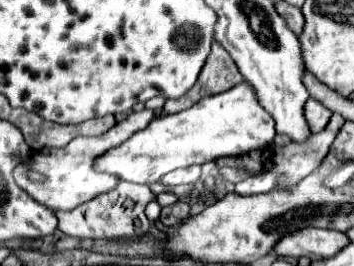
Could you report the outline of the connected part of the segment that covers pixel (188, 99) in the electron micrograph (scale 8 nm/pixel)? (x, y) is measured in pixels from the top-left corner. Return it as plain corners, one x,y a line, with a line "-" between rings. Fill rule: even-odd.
215,42
195,86
187,94
183,94
181,98
167,100
163,106
163,112
175,114
179,110
193,106
201,96
213,96
213,94
227,92
229,88
233,88
241,82
245,82
245,78
237,70
233,58
227,54
227,50
223,46
219,46
219,42

